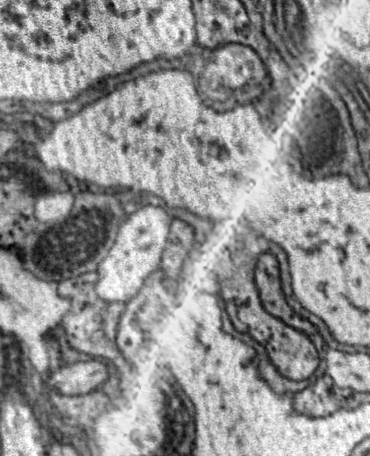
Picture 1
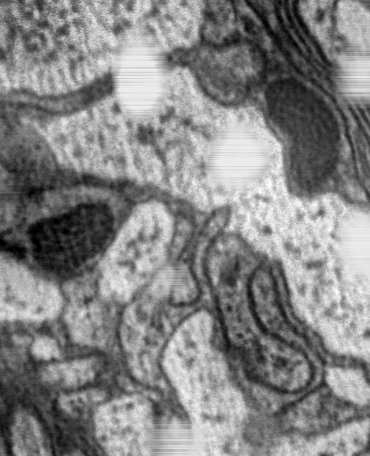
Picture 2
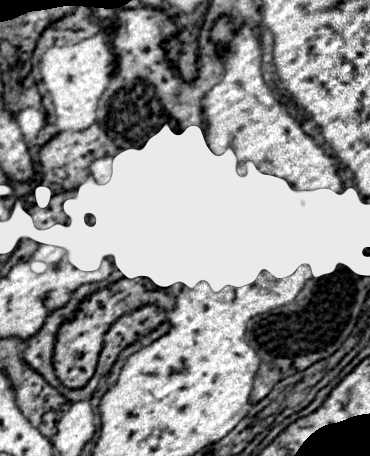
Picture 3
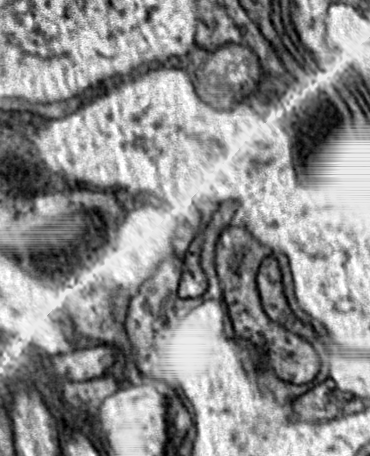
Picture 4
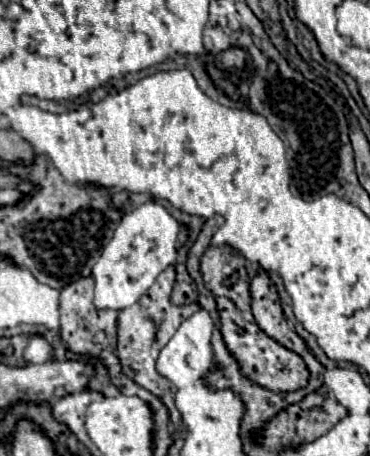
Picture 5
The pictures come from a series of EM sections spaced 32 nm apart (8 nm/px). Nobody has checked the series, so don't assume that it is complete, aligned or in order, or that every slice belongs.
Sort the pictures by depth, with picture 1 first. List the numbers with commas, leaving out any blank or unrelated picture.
1, 4, 2, 3, 5

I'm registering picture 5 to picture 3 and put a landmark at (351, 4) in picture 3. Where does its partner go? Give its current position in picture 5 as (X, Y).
(13, 9)

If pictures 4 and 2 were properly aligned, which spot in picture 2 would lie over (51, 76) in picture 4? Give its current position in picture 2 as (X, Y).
(58, 69)

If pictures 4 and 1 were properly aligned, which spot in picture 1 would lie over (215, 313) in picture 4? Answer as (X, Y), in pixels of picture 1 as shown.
(211, 309)

